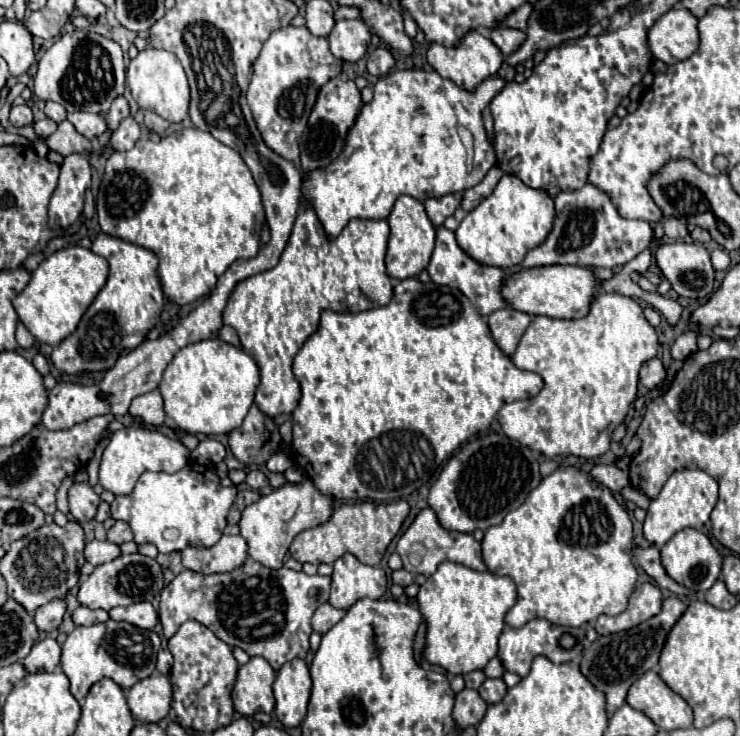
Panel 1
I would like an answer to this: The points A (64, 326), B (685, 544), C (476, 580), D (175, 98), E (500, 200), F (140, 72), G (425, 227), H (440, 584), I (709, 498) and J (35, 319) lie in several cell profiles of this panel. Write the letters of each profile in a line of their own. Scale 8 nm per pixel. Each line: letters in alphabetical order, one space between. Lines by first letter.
A J
B
C H
D F
E
G
I

